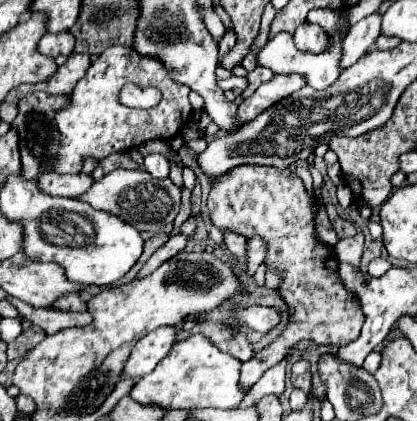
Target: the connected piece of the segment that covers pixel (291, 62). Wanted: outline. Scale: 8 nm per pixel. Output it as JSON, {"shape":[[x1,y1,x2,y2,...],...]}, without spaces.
{"shape":[[345,18,345,20,339,24,339,30,337,30,333,36,329,36,329,46,327,46,323,52,319,52,319,54,299,50,299,48,295,46,295,42,293,42,293,34,289,34,289,32,279,32,277,36,273,36,273,38,255,54,257,66,269,68,269,70,273,70,275,74,301,74,301,76,307,80,307,84,309,84,311,88,315,88,315,90,329,88,329,86,339,78,339,74,341,74,341,66,339,66,339,64,341,64,341,46,343,46,343,40,345,40,347,32,349,32,349,24,347,24,347,18]]}

